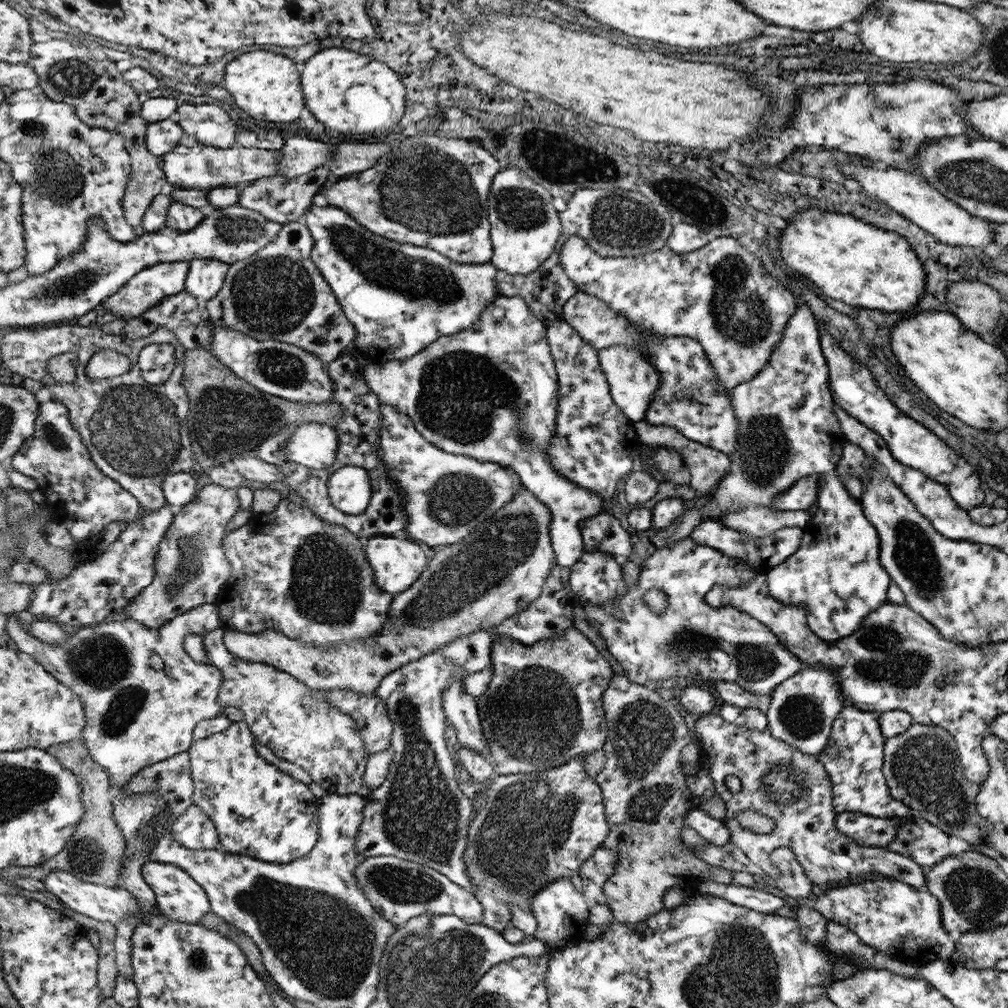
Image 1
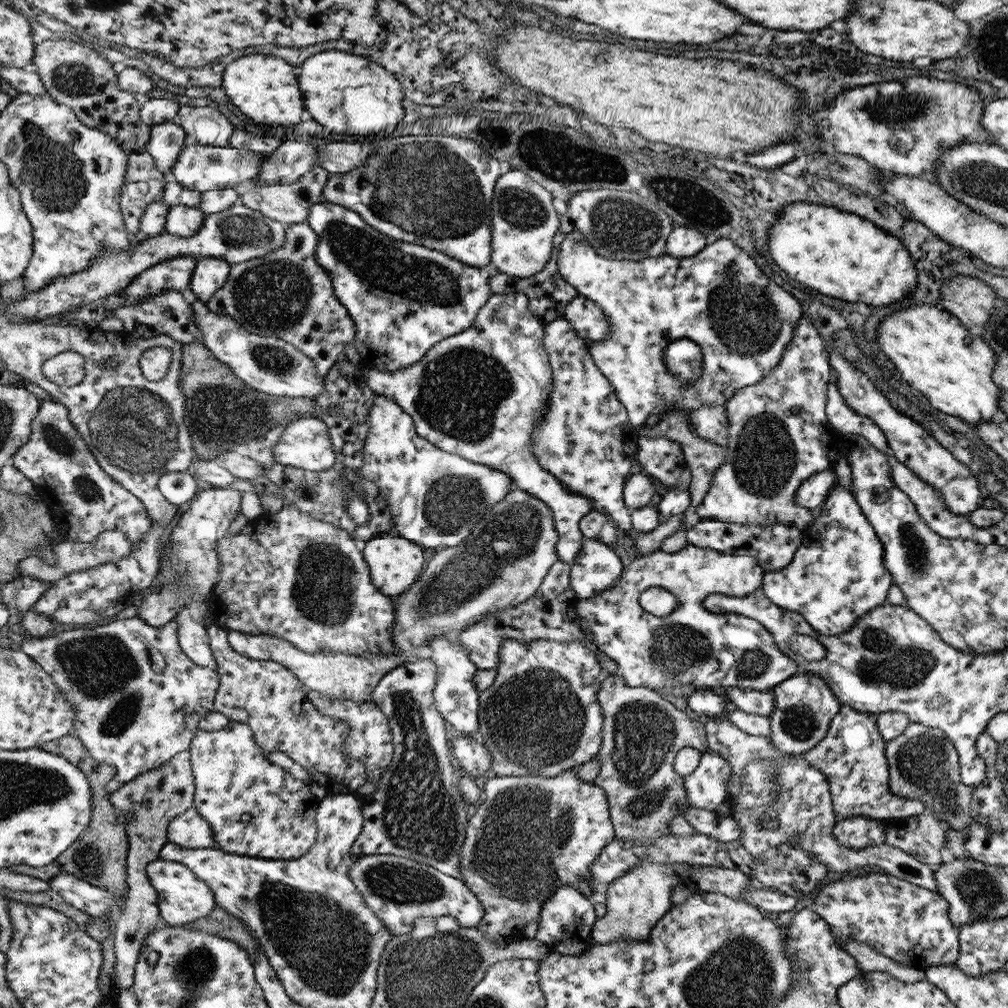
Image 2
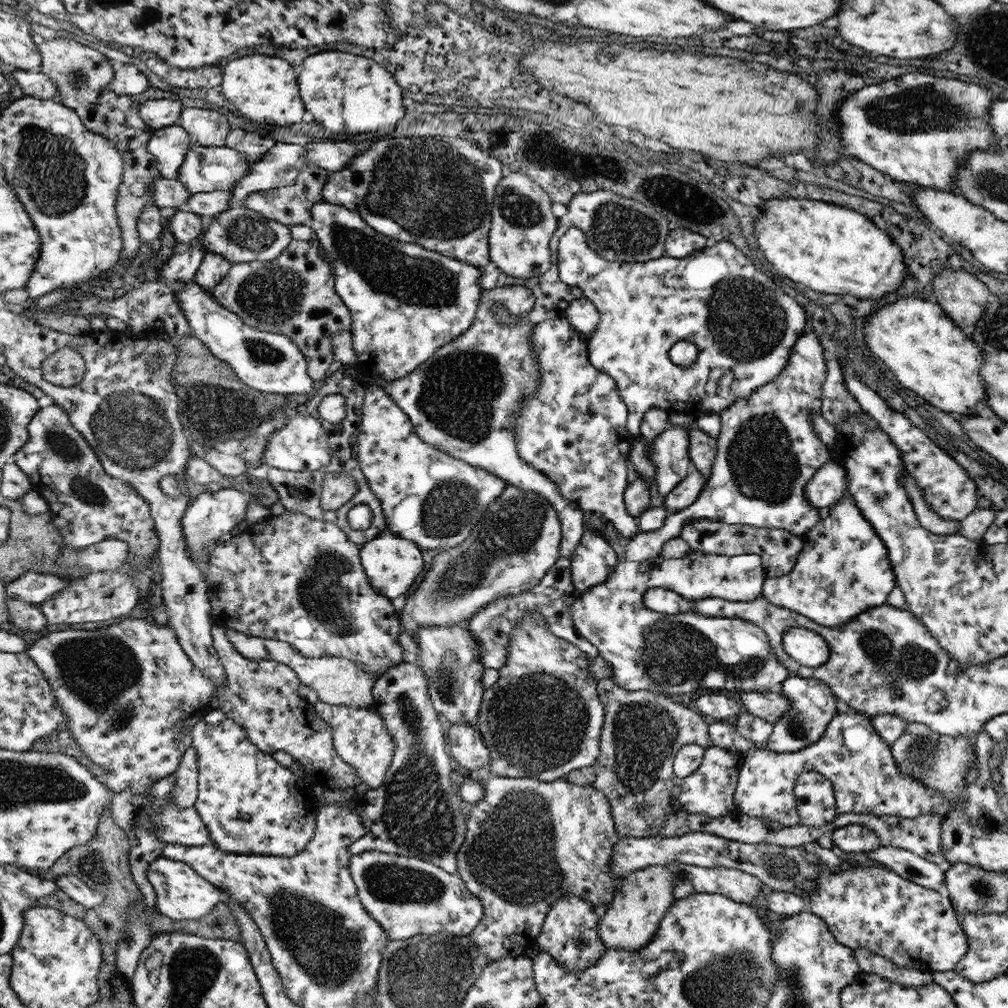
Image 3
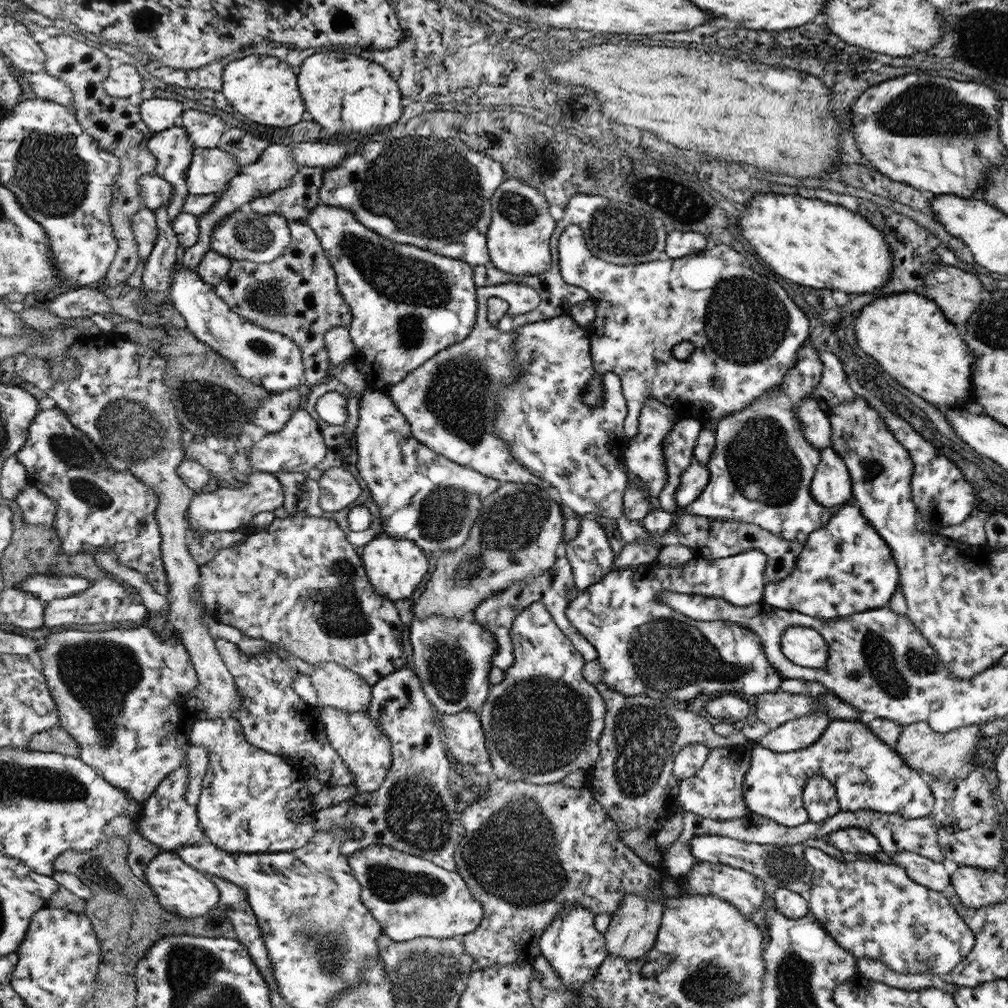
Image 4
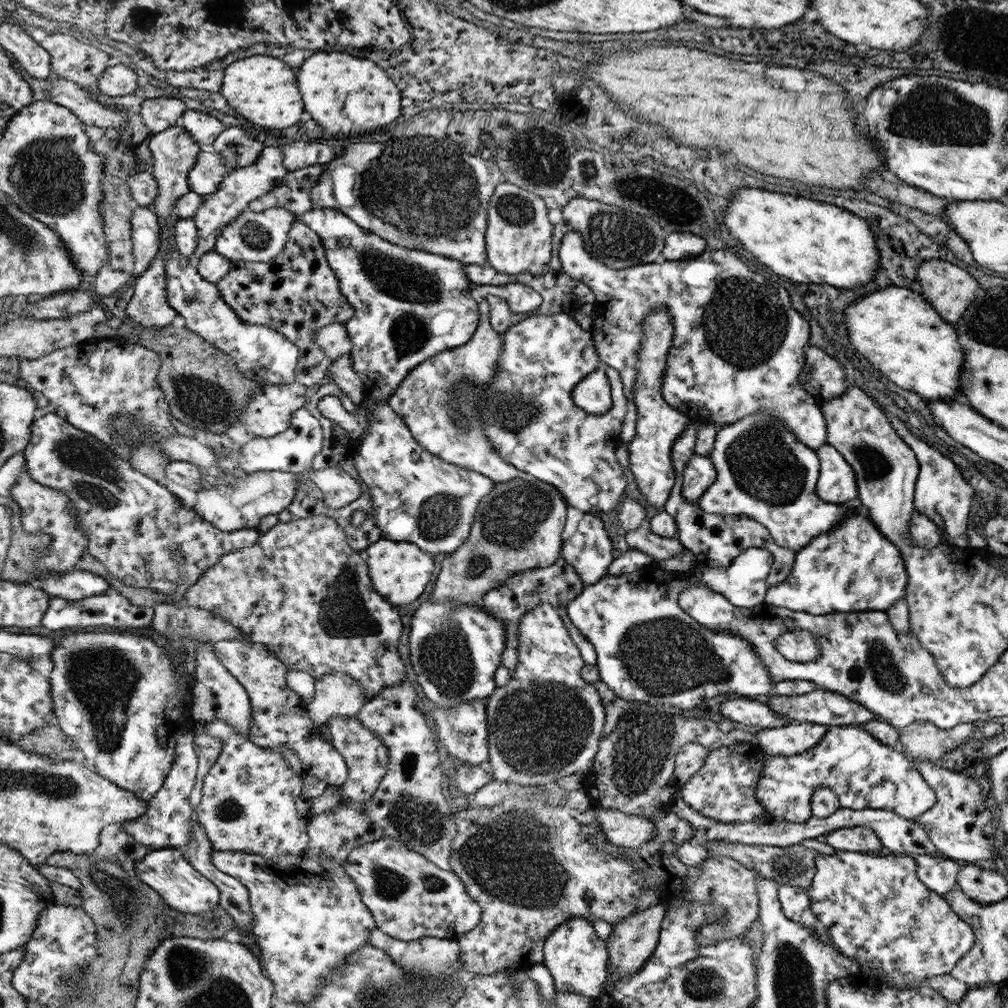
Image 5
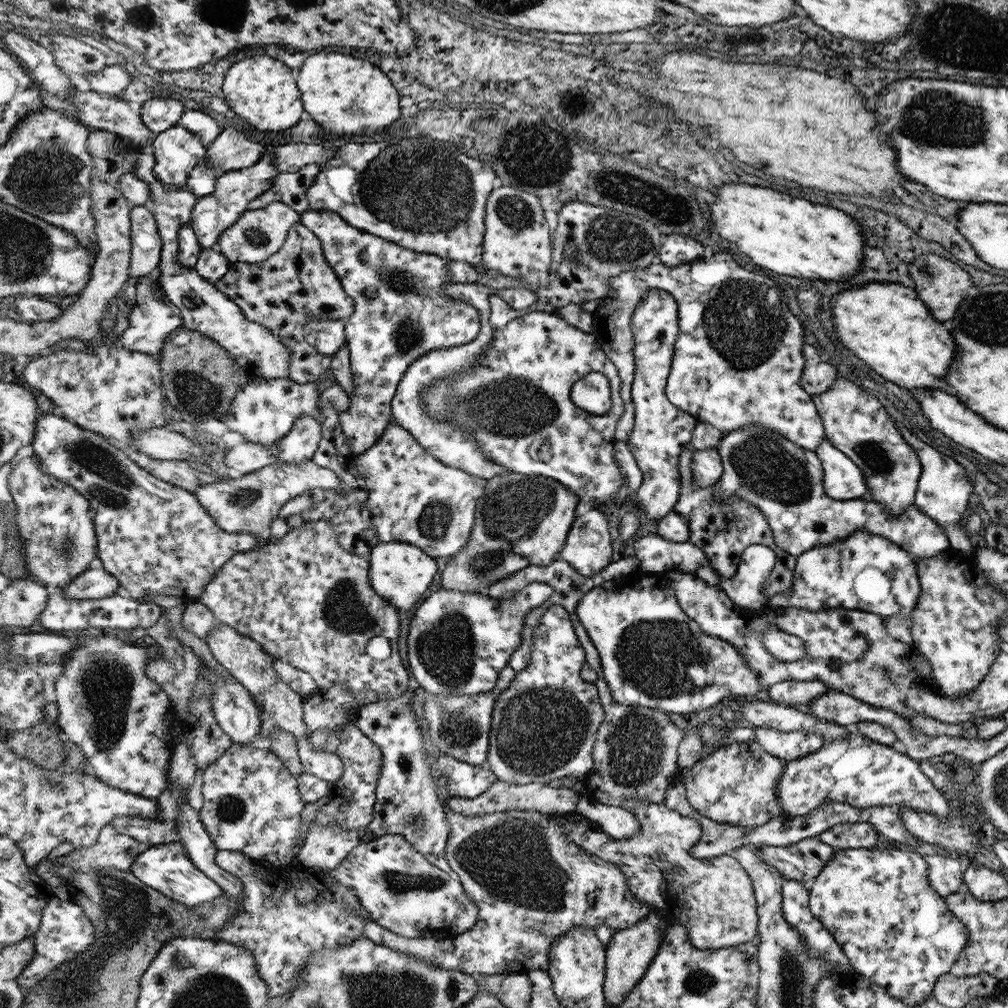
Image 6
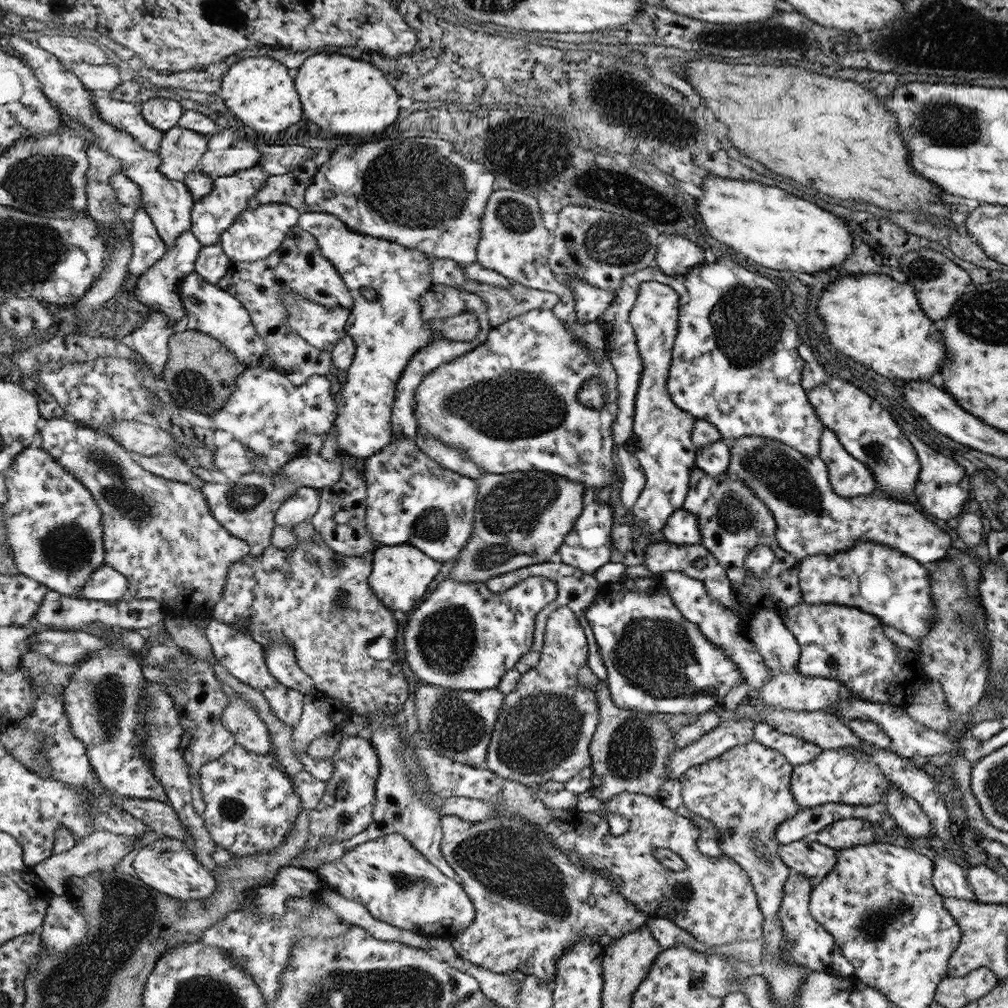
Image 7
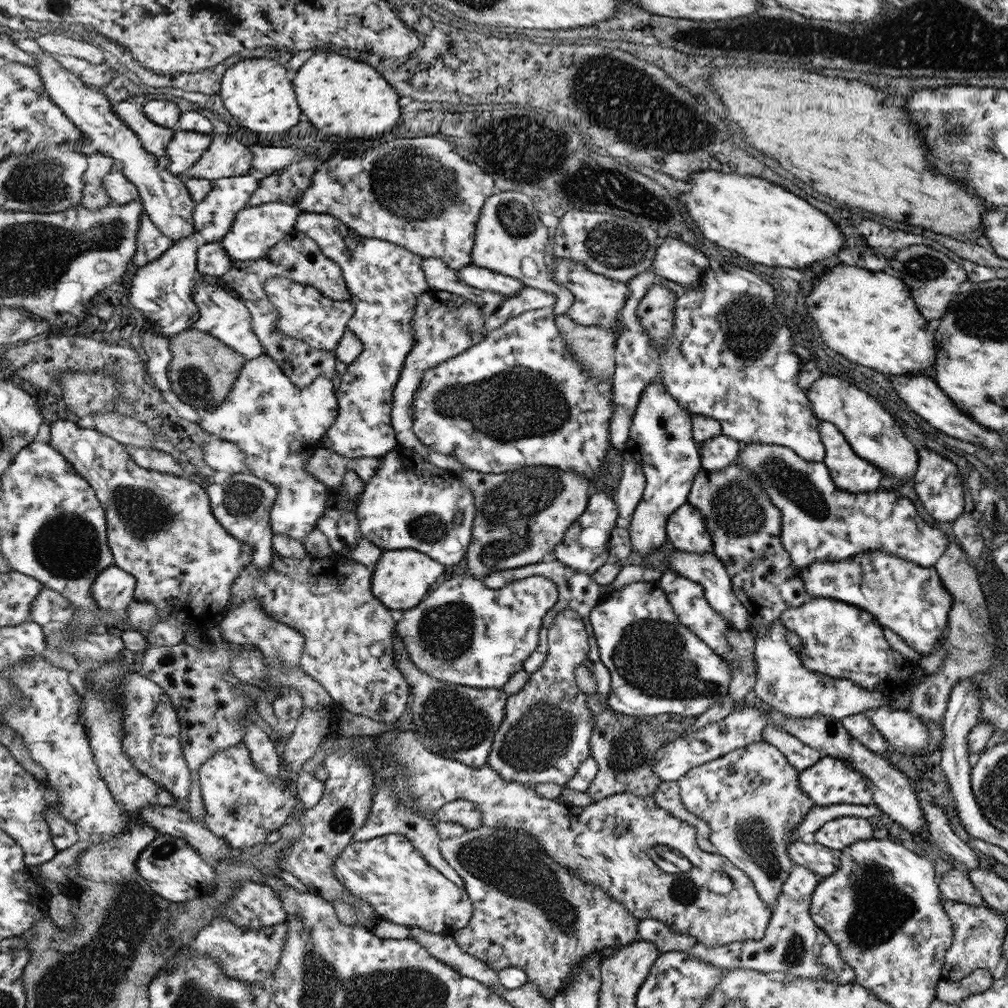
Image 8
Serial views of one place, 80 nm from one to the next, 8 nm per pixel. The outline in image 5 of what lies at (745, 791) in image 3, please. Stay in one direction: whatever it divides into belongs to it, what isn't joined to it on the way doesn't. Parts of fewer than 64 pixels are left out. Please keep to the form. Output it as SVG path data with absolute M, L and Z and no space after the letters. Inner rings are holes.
M857 725L828 726L822 740L812 749L795 756L769 756L758 749L760 758L765 759L756 794L766 816L783 818L783 821L805 823L810 817L811 794L817 787L829 787L836 793L840 808L851 810L889 810L904 820L912 820L935 804L933 790L923 781L915 762L905 760L901 754L875 740Z

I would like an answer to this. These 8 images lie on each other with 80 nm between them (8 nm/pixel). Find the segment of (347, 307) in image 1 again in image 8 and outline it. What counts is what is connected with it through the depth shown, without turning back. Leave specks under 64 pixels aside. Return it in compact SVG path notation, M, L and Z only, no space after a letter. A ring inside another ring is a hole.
M301 212L293 229L305 234L325 256L340 266L350 301L355 307L347 329L363 346L359 356L347 365L343 377L335 380L338 413L321 438L321 444L348 459L380 457L397 446L391 425L392 393L405 358L416 341L412 317L417 297L428 290L423 258L391 242L357 235L327 213Z

